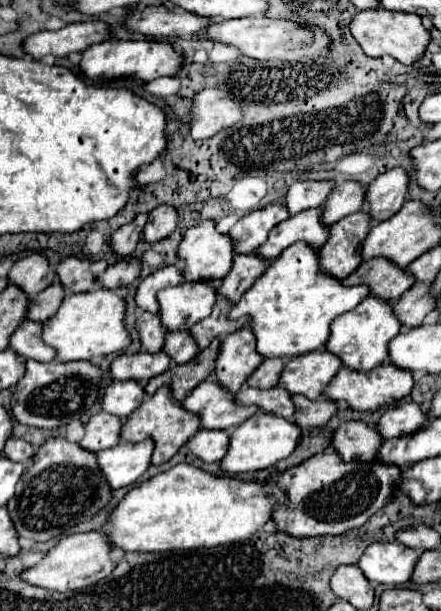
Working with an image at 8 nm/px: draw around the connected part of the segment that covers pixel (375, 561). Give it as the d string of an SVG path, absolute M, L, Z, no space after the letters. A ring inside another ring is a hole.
M398 541L370 543L356 565L372 585L400 585L410 581L418 557L418 551L404 547Z

